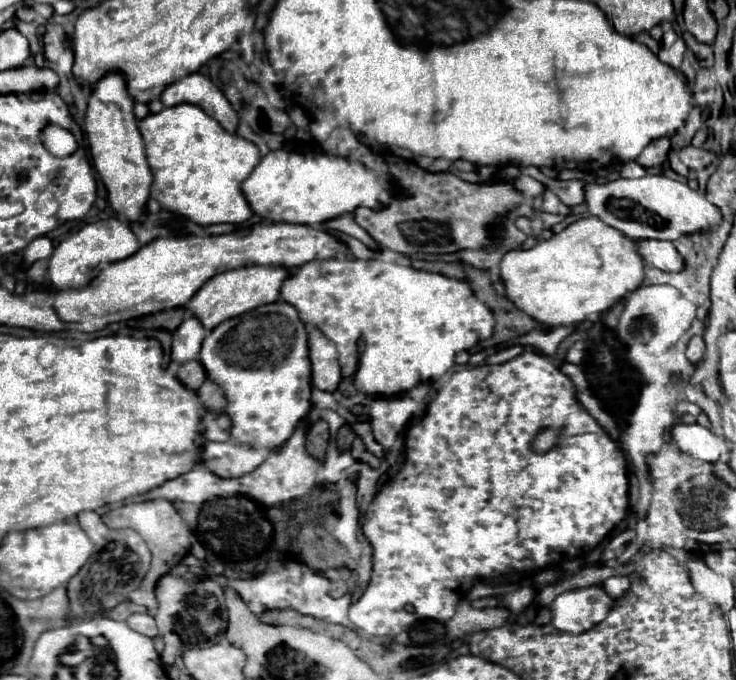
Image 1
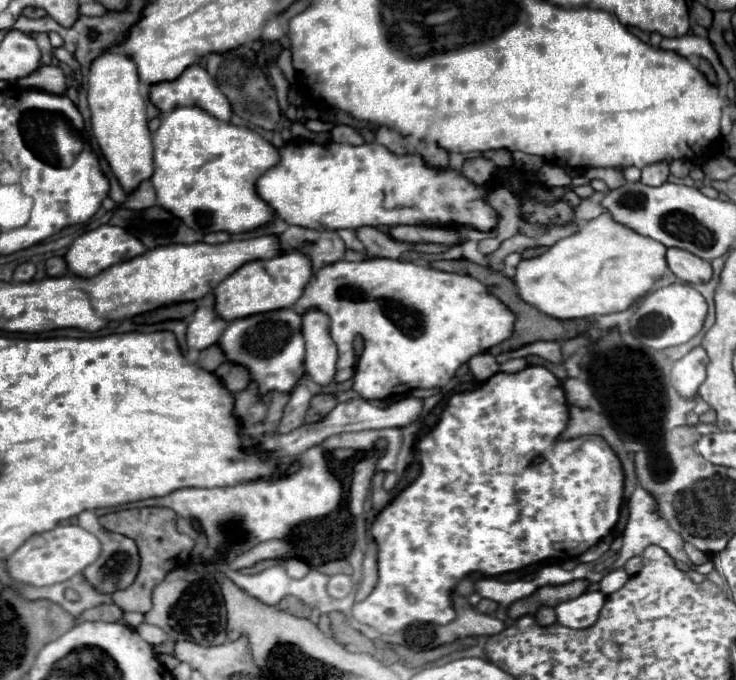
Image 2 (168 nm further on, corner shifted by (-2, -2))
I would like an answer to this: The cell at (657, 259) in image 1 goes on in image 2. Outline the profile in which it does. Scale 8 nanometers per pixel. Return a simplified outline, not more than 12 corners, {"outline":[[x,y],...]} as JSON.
{"outline":[[669,248],[669,270],[689,284],[709,282],[713,268],[681,248]]}

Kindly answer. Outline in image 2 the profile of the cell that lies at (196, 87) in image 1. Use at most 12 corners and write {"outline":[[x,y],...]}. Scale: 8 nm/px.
{"outline":[[199,64],[175,80],[151,84],[149,100],[163,114],[199,106],[231,118],[229,100]]}

